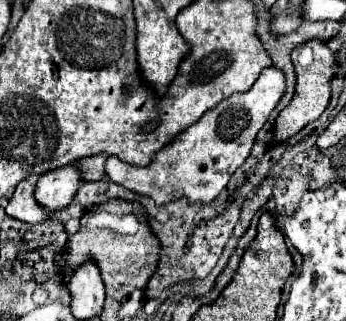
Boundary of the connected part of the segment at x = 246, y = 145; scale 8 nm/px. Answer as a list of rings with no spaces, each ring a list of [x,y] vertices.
[[[267,67],[247,93],[237,93],[209,109],[199,123],[187,127],[171,145],[163,147],[147,167],[123,163],[119,157],[109,157],[107,177],[139,195],[151,197],[159,207],[175,201],[175,193],[183,193],[189,205],[209,205],[227,185],[229,177],[247,159],[259,129],[285,93],[285,77],[279,69]]]

